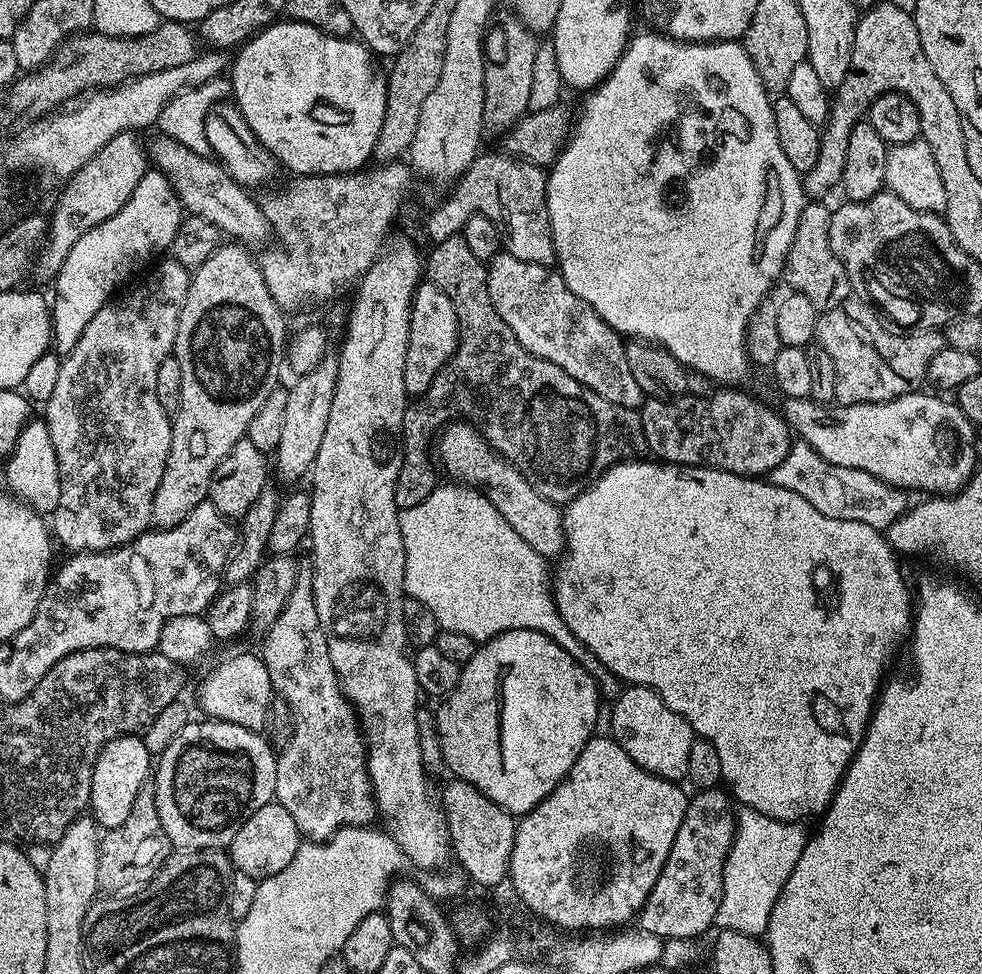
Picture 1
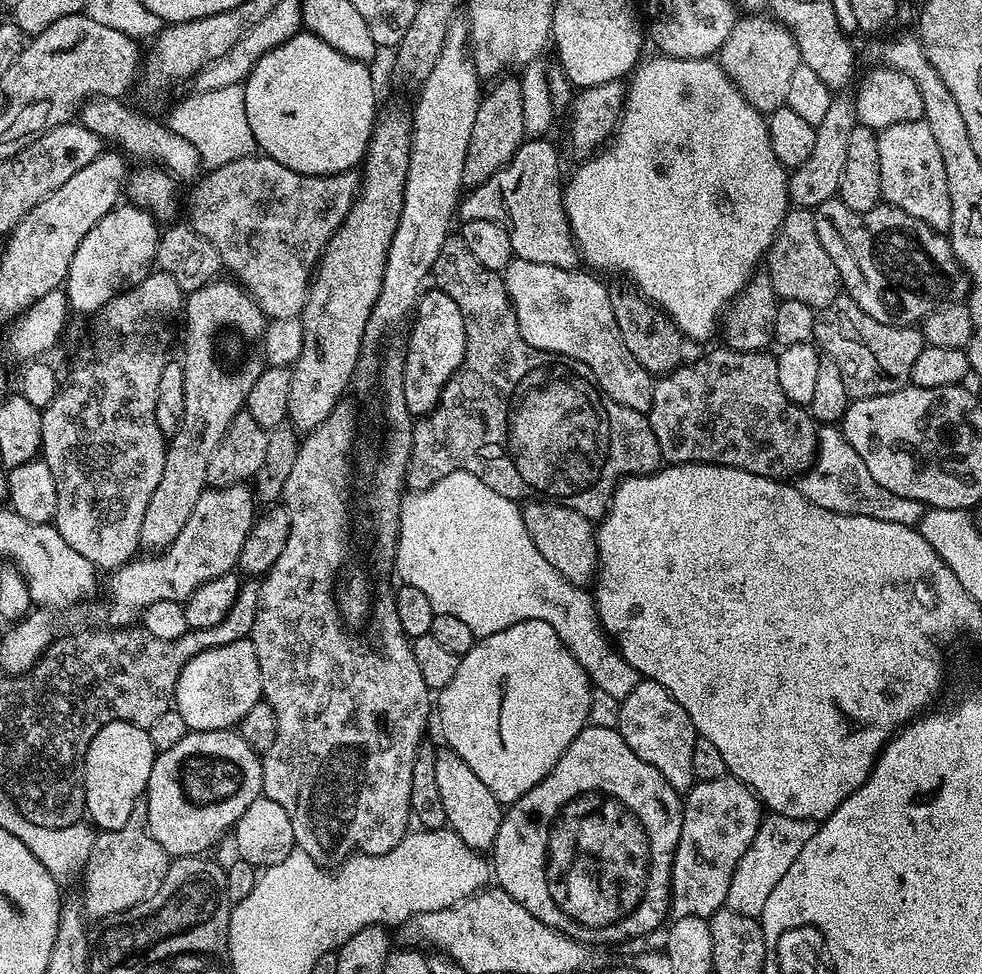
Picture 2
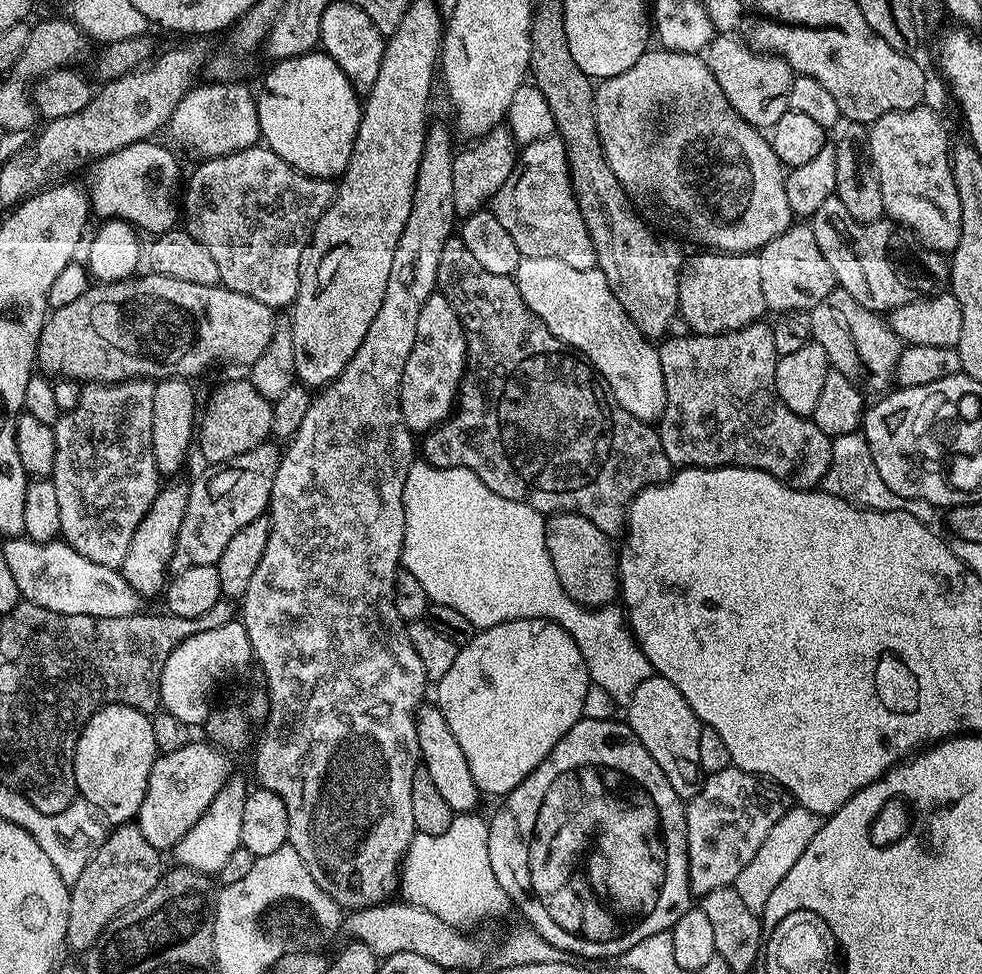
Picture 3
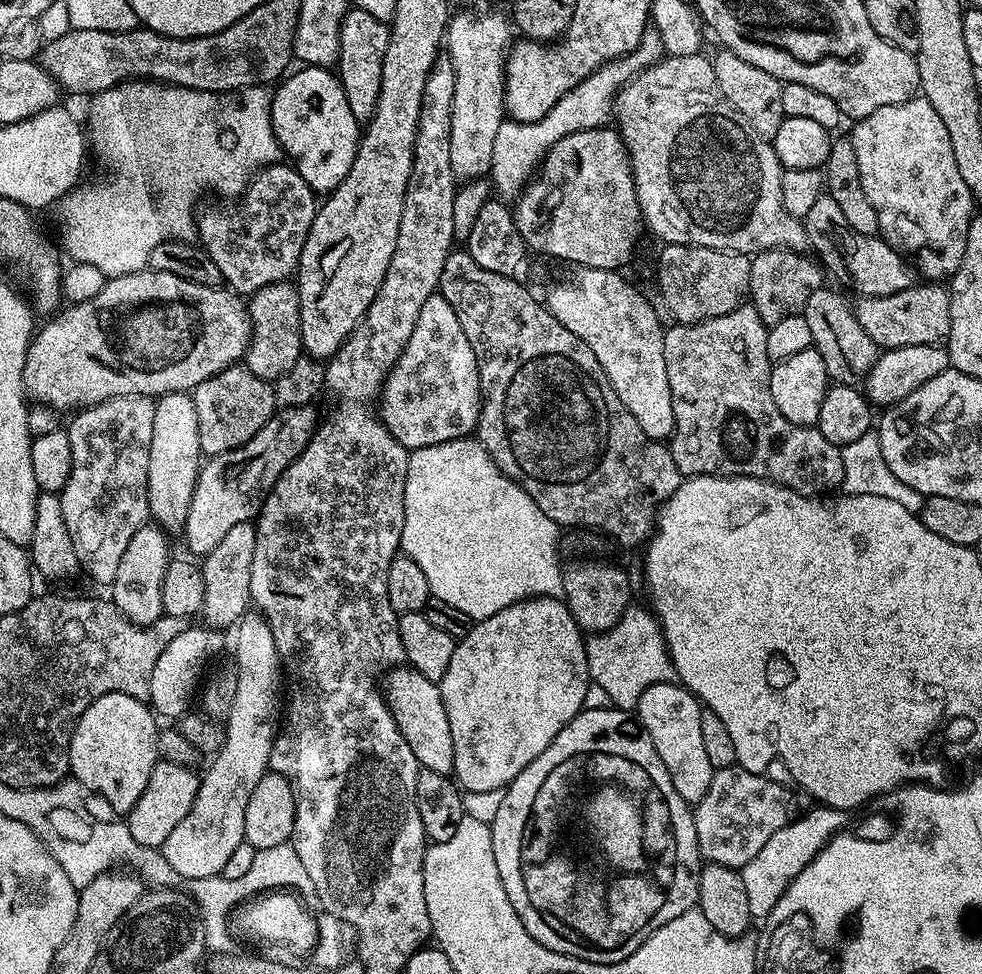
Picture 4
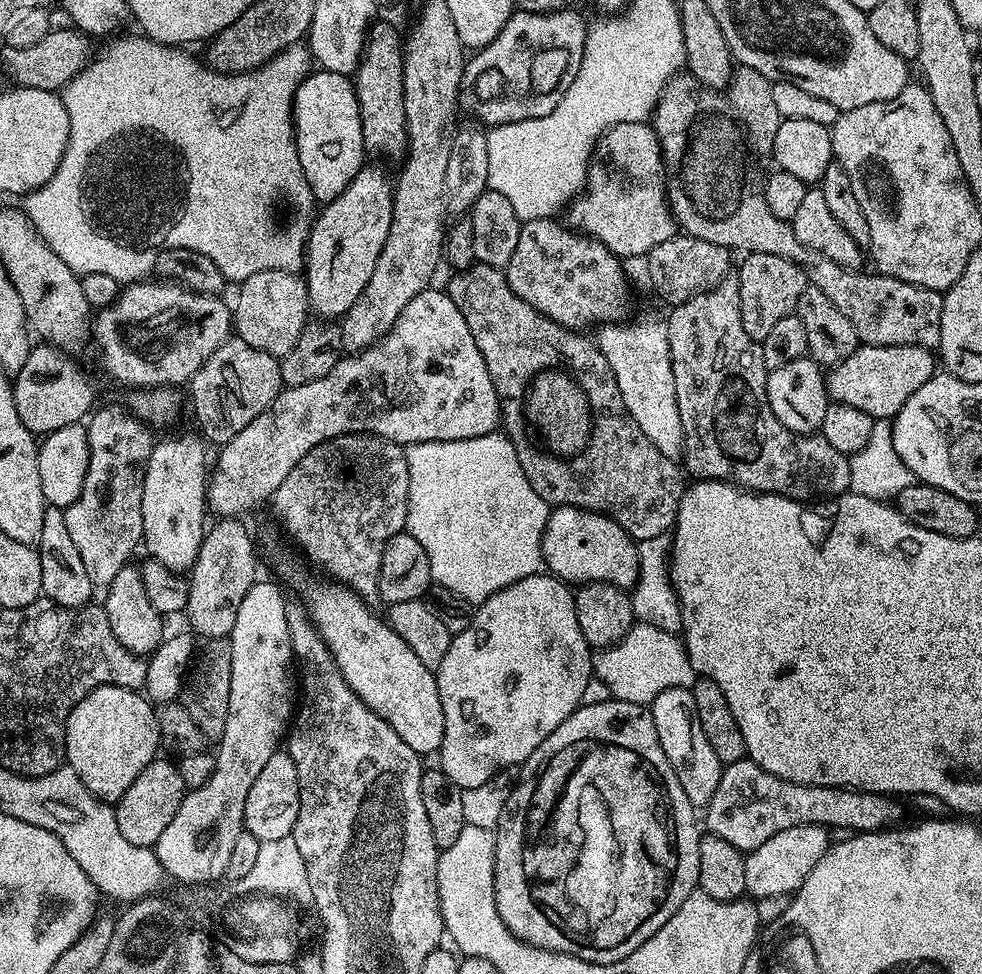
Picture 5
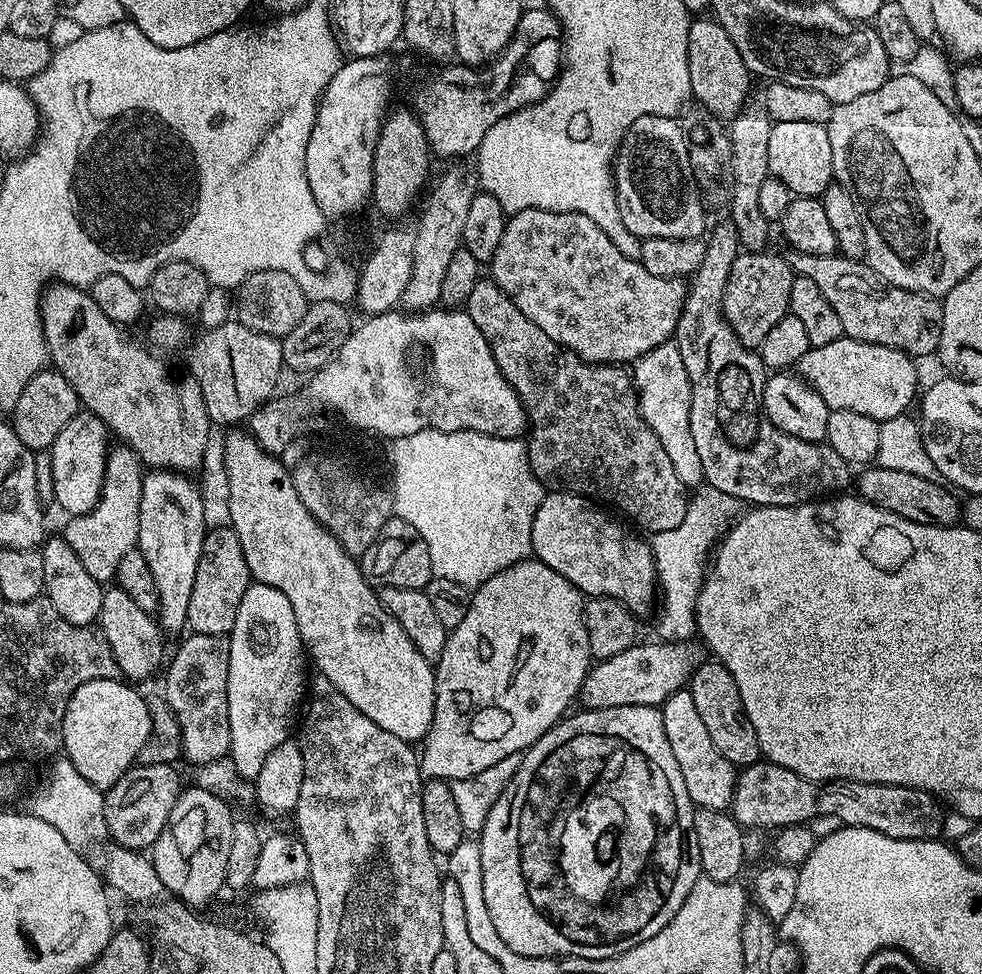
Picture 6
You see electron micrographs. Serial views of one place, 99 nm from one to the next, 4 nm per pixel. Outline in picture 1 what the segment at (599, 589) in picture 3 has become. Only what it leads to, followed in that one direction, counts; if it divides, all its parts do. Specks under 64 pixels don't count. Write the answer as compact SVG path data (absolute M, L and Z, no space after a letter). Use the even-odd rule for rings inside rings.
M449 422L439 429L439 436L440 445L437 448L435 445L434 452L438 457L439 467L440 464L444 467L444 472L448 475L445 477L449 481L483 492L485 498L498 510L498 514L502 514L506 522L514 526L518 538L525 540L540 556L559 557L565 551L564 513L561 505L538 494L535 486L505 456L498 455L489 446L484 435L474 425L467 422Z

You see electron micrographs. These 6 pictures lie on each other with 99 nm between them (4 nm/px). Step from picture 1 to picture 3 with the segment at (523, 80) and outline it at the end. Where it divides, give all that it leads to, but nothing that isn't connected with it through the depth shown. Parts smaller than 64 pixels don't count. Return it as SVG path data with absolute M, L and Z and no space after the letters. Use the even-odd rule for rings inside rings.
M506 126L490 130L484 136L477 136L464 149L457 151L452 158L454 170L454 210L457 217L465 218L472 216L485 207L502 190L502 186L510 178L510 174L518 167L518 145L512 137L512 132Z

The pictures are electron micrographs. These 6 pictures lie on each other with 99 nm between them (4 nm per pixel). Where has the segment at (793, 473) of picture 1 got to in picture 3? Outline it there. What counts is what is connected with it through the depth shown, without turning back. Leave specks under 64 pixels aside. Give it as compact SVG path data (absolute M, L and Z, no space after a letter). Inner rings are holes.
M860 432L842 434L833 439L830 470L826 470L822 488L831 496L842 498L858 508L869 508L875 512L908 512L914 518L918 518L918 522L929 526L935 525L936 515L938 515L936 505L902 498L894 494L894 490L890 490L886 482L882 482L882 474L878 474L878 466L874 466L874 458L870 454L866 438Z

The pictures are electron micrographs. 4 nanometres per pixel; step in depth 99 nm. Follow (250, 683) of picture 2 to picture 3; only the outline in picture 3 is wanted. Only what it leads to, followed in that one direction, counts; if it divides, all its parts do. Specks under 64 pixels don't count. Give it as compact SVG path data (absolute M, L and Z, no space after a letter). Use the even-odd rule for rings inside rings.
M233 622L215 630L206 630L202 634L194 634L189 640L182 642L174 649L170 658L166 658L166 666L162 666L160 708L166 712L172 712L174 718L182 718L182 722L187 724L195 725L197 722L203 721L205 715L214 708L212 691L219 686L220 680L228 680L232 675L242 675L244 667L253 667L253 660L250 638L244 633L243 623Z

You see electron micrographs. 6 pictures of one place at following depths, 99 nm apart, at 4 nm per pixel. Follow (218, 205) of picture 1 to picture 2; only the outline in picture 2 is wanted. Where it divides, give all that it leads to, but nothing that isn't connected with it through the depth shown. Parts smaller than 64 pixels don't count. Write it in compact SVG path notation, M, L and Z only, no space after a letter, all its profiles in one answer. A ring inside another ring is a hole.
M92 96L80 106L78 113L79 123L94 130L101 140L120 144L116 145L121 153L129 157L137 156L140 162L151 162L159 165L177 182L192 182L201 175L202 165L198 150L186 142L180 134L174 134L174 130L168 127L163 119L154 120L150 116L142 116L132 108L124 105L123 99L115 96Z

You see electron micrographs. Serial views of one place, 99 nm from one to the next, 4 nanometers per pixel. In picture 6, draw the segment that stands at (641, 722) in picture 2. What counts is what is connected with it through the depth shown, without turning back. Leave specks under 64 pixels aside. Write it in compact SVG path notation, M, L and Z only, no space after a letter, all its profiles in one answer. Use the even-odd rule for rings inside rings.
M691 691L673 692L669 700L664 701L660 713L662 726L666 726L666 738L670 738L670 750L674 750L678 770L682 770L682 782L686 782L686 794L690 794L693 805L715 812L731 809L738 775L737 765L722 758L718 746L714 746L714 738L710 738L710 730L706 730L706 725L694 706Z

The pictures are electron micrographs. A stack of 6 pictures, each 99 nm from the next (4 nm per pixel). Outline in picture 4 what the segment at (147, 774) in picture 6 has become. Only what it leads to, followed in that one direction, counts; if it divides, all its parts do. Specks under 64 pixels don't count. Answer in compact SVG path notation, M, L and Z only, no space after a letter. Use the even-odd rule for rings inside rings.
M160 760L150 774L150 782L146 782L146 790L142 790L142 798L134 802L134 806L126 814L126 823L134 842L143 848L163 849L166 838L174 831L174 826L190 814L190 806L194 806L196 795L200 789L201 777L186 766L174 766L174 762Z

